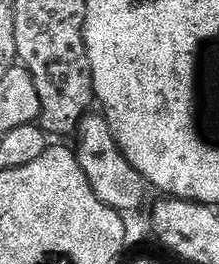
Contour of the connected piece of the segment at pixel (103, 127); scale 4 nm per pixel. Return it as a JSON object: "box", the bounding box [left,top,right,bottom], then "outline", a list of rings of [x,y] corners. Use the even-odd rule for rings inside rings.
{"box":[75,115,147,214],"outline":[[[104,115],[86,116],[81,121],[77,138],[75,151],[79,162],[85,166],[87,182],[91,182],[91,190],[95,190],[95,198],[99,198],[99,202],[111,206],[122,214],[139,211],[145,204],[145,192],[147,193],[145,179],[139,174],[139,170],[135,170],[135,166],[131,166],[131,162],[117,145],[111,126],[106,122]]]}

